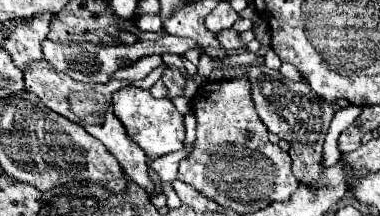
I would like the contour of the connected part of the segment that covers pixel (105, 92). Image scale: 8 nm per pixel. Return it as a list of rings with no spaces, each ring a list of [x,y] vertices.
[[[41,60],[41,62],[31,64],[31,68],[25,72],[25,90],[37,94],[39,100],[47,108],[51,108],[53,112],[65,116],[67,120],[71,120],[75,124],[81,124],[89,134],[99,138],[107,146],[107,150],[119,160],[119,164],[123,166],[127,176],[131,176],[133,182],[137,182],[141,188],[145,188],[147,194],[151,194],[153,192],[153,182],[147,174],[149,168],[145,164],[145,152],[139,148],[139,144],[135,144],[131,140],[131,136],[125,132],[125,126],[115,118],[113,108],[111,108],[111,94],[115,90],[129,85],[150,89],[161,79],[162,73],[163,66],[160,66],[142,80],[111,80],[107,84],[83,84],[83,82],[77,82],[77,80],[73,80],[71,76],[67,76],[63,72],[57,72],[47,60]]]

